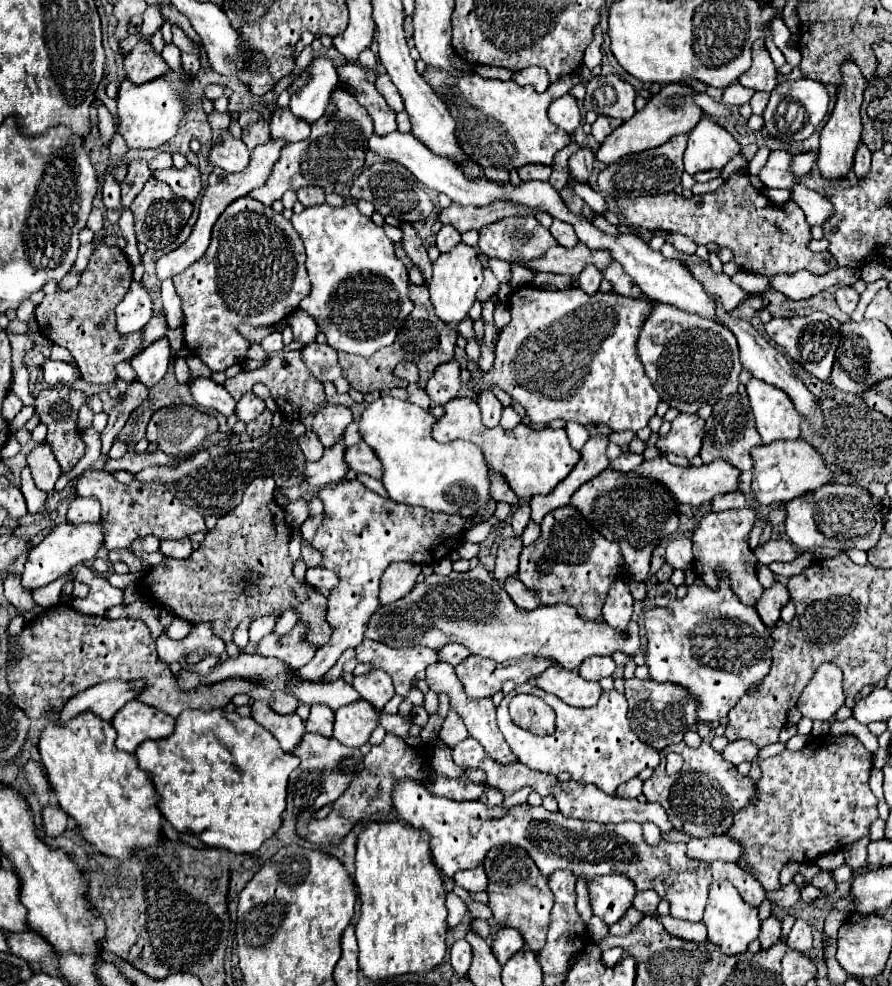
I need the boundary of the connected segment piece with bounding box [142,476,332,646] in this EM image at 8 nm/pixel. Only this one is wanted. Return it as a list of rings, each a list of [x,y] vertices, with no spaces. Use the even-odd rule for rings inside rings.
[[[272,476],[252,480],[240,506],[218,518],[196,552],[184,560],[166,558],[164,564],[150,568],[142,580],[142,590],[190,624],[212,622],[214,634],[224,642],[232,642],[232,632],[240,620],[260,618],[272,612],[282,614],[292,608],[298,620],[310,628],[312,640],[318,646],[324,644],[332,634],[324,618],[326,598],[304,582],[298,584],[292,576],[292,560],[288,556],[288,534],[292,528],[284,520],[284,508],[274,502],[274,490]],[[150,580],[156,582],[152,588],[148,588]]]

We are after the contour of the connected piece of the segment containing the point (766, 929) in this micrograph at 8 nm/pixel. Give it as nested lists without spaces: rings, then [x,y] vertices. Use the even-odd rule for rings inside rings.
[[[774,916],[766,918],[766,920],[762,922],[762,928],[760,928],[760,936],[758,936],[758,940],[760,940],[760,946],[762,946],[764,950],[770,948],[772,944],[776,944],[776,942],[780,940],[780,920],[774,918]]]

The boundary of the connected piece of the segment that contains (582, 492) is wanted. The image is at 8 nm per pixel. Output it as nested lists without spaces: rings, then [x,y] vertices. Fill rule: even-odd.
[[[606,468],[596,478],[578,488],[578,492],[570,498],[572,508],[576,508],[606,540],[612,540],[620,546],[624,562],[628,564],[628,572],[634,582],[644,582],[650,570],[652,550],[668,536],[678,530],[678,502],[668,496],[668,492],[646,478],[638,478],[634,474],[622,474]]]

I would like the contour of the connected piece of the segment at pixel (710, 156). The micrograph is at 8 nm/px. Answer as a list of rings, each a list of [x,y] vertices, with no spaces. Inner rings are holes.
[[[704,118],[688,134],[684,170],[688,174],[696,174],[702,170],[724,168],[738,152],[740,144],[732,138],[732,134],[720,128],[716,122]]]

